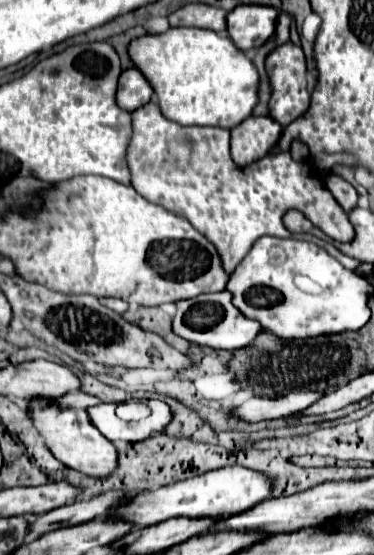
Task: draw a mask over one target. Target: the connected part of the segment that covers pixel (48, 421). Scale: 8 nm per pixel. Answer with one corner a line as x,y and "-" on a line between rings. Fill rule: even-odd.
34,397
30,399
30,419
48,451
66,467
72,467
92,477
106,477
116,469
116,447
90,423
86,409
62,407
58,399

